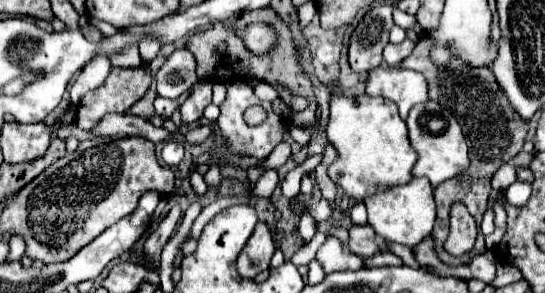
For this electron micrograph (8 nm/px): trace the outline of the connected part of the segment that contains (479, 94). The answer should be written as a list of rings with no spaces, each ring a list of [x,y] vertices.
[[[426,36],[424,40],[420,40],[414,48],[414,52],[404,58],[400,62],[400,66],[410,68],[420,72],[426,78],[428,84],[428,98],[436,100],[442,108],[450,110],[454,114],[454,118],[458,118],[468,148],[470,148],[470,166],[464,174],[460,174],[460,178],[456,180],[446,180],[442,182],[436,190],[434,190],[434,198],[436,198],[436,206],[438,206],[438,214],[436,214],[436,224],[434,224],[434,240],[436,240],[436,250],[438,256],[442,256],[442,262],[446,264],[466,264],[470,262],[466,258],[466,254],[462,256],[452,256],[444,250],[444,242],[448,236],[448,216],[450,216],[450,206],[454,202],[462,202],[468,212],[476,218],[476,222],[482,222],[482,214],[486,210],[486,202],[492,194],[492,174],[504,164],[508,162],[512,156],[516,156],[522,150],[526,132],[528,132],[528,122],[522,120],[510,106],[506,94],[502,92],[502,88],[498,86],[494,74],[490,68],[480,66],[474,68],[470,64],[464,64],[458,56],[454,56],[448,66],[436,66],[430,60],[430,46],[434,44],[434,40],[430,36]]]

